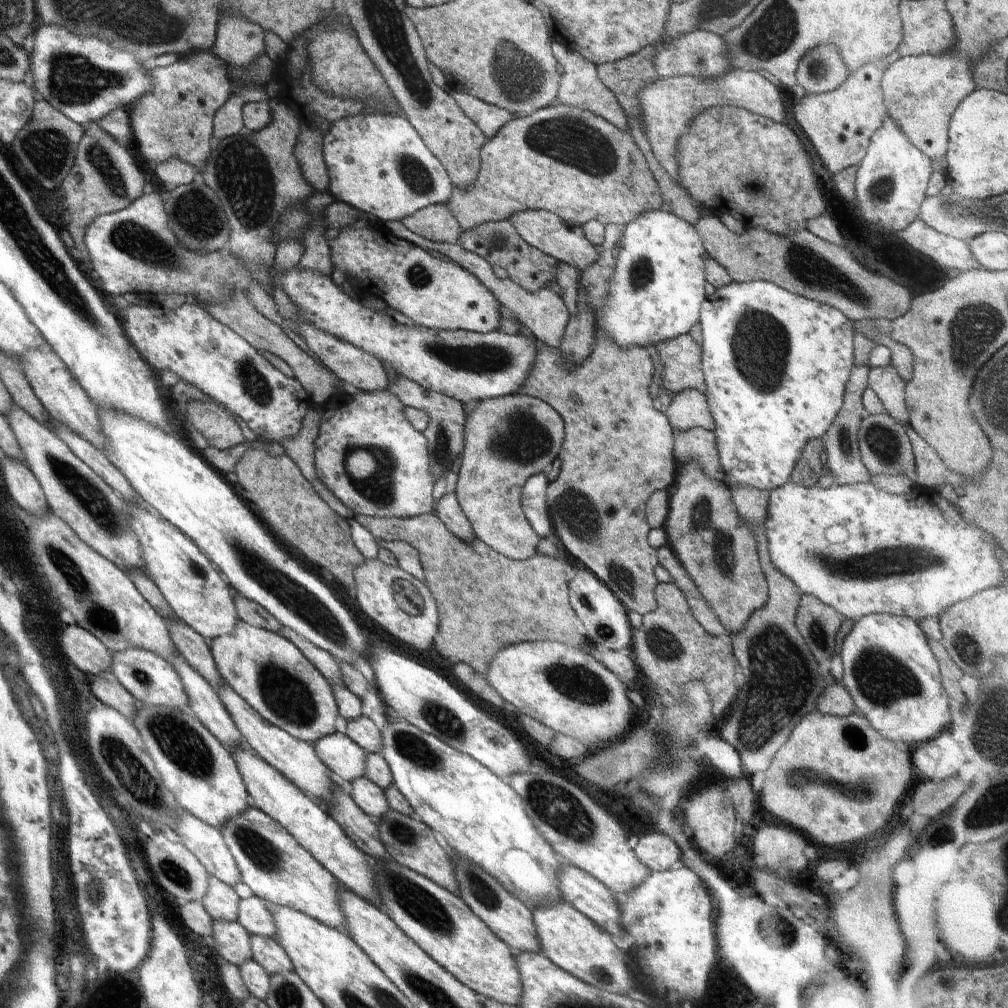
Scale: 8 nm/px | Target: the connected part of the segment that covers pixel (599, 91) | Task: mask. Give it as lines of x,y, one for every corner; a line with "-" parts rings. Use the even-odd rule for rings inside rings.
553,40
551,42
551,49
560,66
564,68
560,79
558,96
554,103
569,104
589,110
601,116
604,120
616,126
616,128
627,131
629,124
627,116
624,114
624,109
620,106
616,95
600,80
597,73
597,65
586,60
580,53
571,51
560,41

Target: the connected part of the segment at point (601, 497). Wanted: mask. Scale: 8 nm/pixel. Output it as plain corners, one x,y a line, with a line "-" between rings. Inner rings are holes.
520,324
520,334
529,339
536,347
536,356
532,363
529,373
524,379
523,385
520,387
518,394
528,395
548,403
562,417
565,424
565,437
562,448
560,449
557,458
562,462
562,468
556,482
550,482
547,486
547,505
549,506
549,514
552,514
554,521
554,530
557,536
562,540
562,544
567,548
568,552
582,562
585,568
596,575
598,580
601,580
613,593
618,600
627,608
628,611
638,612
645,615
649,612
654,612
657,607
655,599
655,588
659,583
654,574
654,567
659,564
659,556
657,550
648,542
648,532
650,525
647,523
645,512
647,511
646,503
648,497
657,490
666,489
672,482
675,481
675,474
678,466
675,463
673,455
673,430
671,429
669,420
666,418
664,411
658,411
652,404
652,398
648,396
648,388
653,386
654,365
652,358
648,354
648,349
644,345
634,345
631,347
621,347
606,331
601,331
600,327
596,327
591,345
590,356
584,359
579,365
569,365
565,363
565,358
561,352
554,347
549,347
542,341
539,341
532,333

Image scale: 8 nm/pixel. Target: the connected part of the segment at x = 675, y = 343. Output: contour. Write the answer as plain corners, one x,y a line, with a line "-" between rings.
689,334
657,342
655,347
662,363
661,388
666,389
668,396
674,400
680,391
686,389
705,392
701,347

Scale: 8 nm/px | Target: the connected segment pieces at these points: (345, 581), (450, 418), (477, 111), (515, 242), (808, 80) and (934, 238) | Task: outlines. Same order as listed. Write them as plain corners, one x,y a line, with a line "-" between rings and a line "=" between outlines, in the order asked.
250,446
236,463
234,474
238,476
235,486
252,512
256,512
256,516
260,516
260,520
280,536
280,540
288,542
288,546
298,554
302,552
302,556
312,564
326,568
346,590
354,588
354,567
362,564
365,558
352,542
350,525
320,498
290,457
271,456
=
400,375
397,376
396,382
389,386
388,390
393,392
407,407
422,409
428,413
430,422
422,434
428,443
429,463
436,482
441,474
451,470
454,460
463,453
464,429
467,419
467,414
462,409
463,403
455,398
426,390
414,381
405,379
=
449,88
447,92
459,104
462,112
480,128
487,140
491,139
505,124
516,118
506,109
488,104
479,97
452,88
=
508,219
490,221
472,227
470,230
462,230
458,244
470,252
485,258
492,266
500,266
509,274
512,282
526,289
528,292
537,293
550,283
556,283
556,266
560,264
554,257
538,250
517,233
516,228
=
826,43
808,51
800,59
795,75
806,94
836,90
849,77
850,70
840,57
839,48
=
919,218
911,222
903,231
892,234
908,242
910,247
918,252
930,257
946,271
958,270
963,273
974,269
984,269
974,258
967,241
938,232

